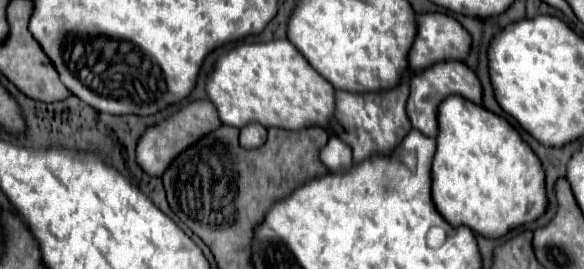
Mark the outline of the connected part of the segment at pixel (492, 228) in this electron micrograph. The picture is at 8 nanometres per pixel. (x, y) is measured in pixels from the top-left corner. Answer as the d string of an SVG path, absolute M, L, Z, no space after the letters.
M452 95L440 105L438 121L440 133L432 163L432 199L452 227L466 225L482 237L498 239L546 213L544 167L504 117Z

